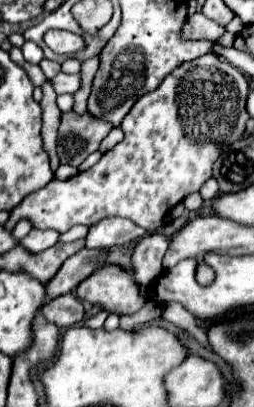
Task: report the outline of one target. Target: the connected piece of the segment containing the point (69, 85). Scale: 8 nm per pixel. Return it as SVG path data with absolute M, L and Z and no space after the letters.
M59 73L51 79L51 85L57 93L75 93L81 87L81 75L67 75L67 73Z

